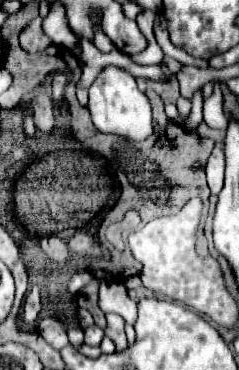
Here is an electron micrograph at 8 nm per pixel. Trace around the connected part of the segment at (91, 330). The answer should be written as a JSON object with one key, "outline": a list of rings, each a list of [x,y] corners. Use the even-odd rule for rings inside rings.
{"outline":[[[96,325],[86,327],[84,333],[86,333],[86,345],[100,345],[100,341],[104,339],[104,331],[100,327],[96,327]]]}

